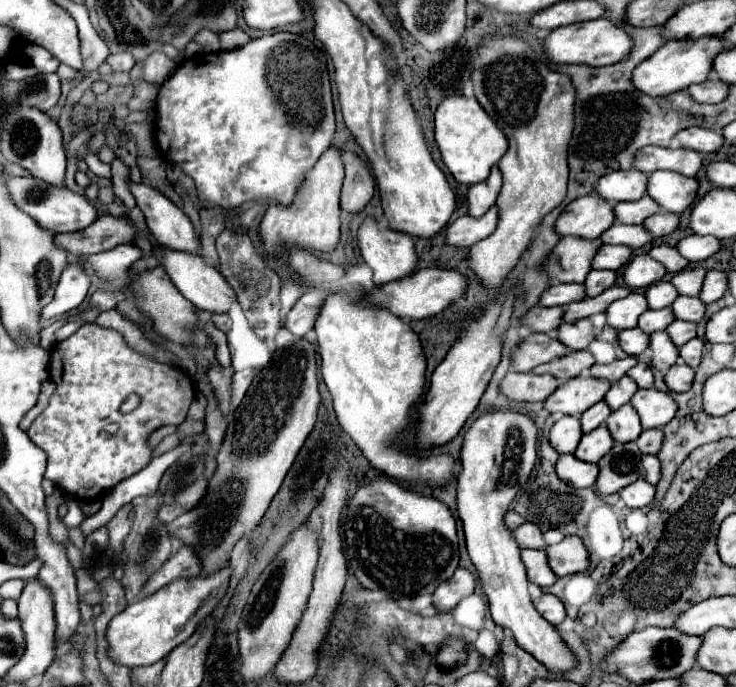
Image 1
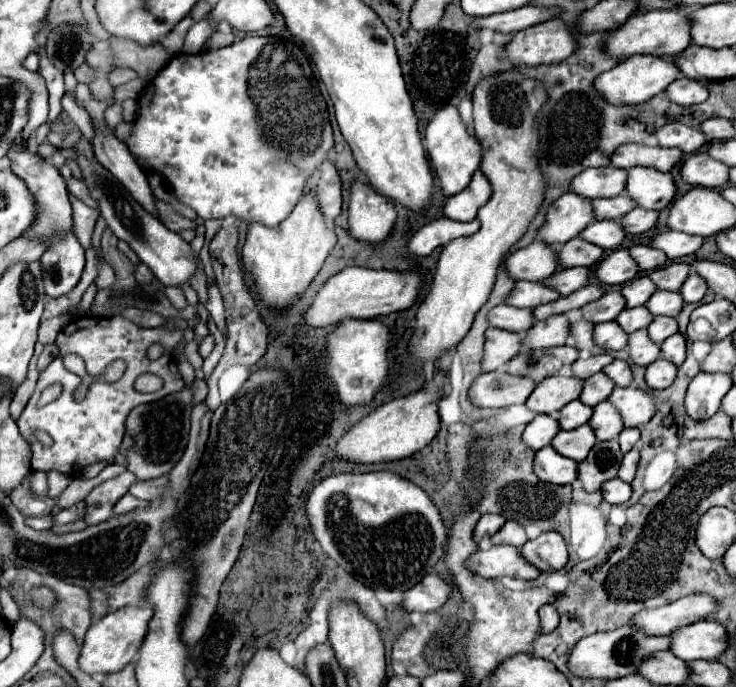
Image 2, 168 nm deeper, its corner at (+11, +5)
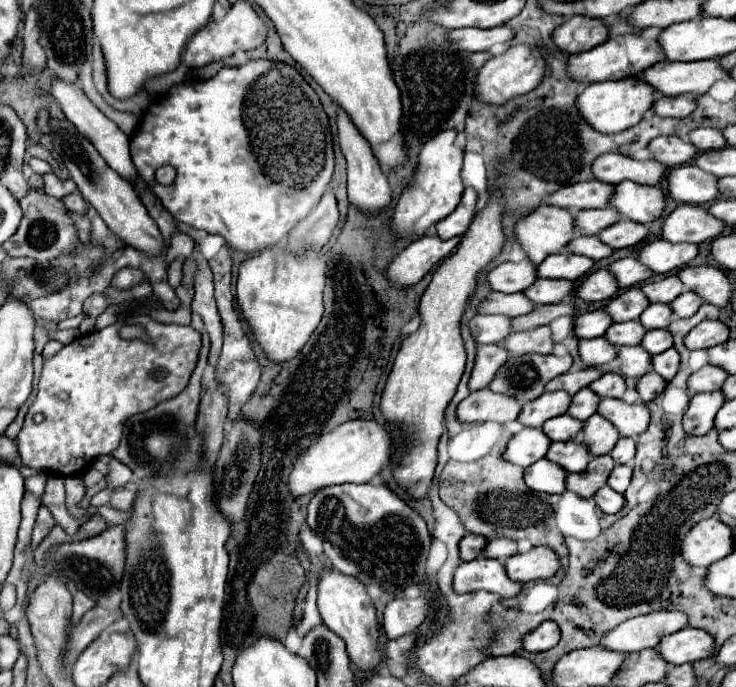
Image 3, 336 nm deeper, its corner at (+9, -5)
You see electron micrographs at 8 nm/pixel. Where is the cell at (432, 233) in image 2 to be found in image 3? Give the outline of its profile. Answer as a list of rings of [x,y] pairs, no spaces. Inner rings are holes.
[[[422,236],[408,244],[386,268],[386,278],[390,284],[396,284],[400,288],[408,288],[418,284],[424,274],[432,270],[434,264],[448,258],[452,250],[460,244],[460,238],[440,240],[438,236]]]

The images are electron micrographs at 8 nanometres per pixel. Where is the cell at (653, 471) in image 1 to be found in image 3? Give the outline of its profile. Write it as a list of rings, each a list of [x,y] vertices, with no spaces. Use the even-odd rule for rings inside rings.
[[[614,466],[612,472],[610,472],[610,478],[608,478],[608,486],[622,494],[628,488],[630,478],[632,478],[632,468],[630,466]]]

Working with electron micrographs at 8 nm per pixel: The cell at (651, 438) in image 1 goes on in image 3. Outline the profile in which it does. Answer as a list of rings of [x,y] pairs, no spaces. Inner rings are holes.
[[[620,438],[614,446],[614,450],[610,452],[610,456],[616,464],[628,464],[634,458],[634,452],[636,452],[634,438]]]

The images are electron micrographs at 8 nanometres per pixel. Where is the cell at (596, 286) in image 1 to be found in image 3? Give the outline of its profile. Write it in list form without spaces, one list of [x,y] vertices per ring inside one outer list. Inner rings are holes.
[[[536,280],[524,290],[524,296],[534,304],[554,304],[568,298],[572,292],[570,280]]]

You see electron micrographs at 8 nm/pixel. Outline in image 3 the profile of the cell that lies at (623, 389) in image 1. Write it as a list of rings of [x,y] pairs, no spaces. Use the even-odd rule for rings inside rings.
[[[582,388],[582,392],[578,392],[578,394],[572,396],[572,402],[568,406],[568,414],[572,418],[584,422],[584,420],[588,420],[596,412],[598,402],[600,402],[600,396],[596,396],[588,388]]]

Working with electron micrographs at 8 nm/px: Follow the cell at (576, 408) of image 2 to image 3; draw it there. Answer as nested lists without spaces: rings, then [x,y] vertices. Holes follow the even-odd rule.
[[[562,414],[562,416],[550,418],[550,420],[542,426],[542,432],[544,432],[552,442],[566,442],[566,440],[576,438],[576,436],[580,434],[580,428],[582,428],[582,422],[580,422],[580,420],[574,420],[572,416]]]

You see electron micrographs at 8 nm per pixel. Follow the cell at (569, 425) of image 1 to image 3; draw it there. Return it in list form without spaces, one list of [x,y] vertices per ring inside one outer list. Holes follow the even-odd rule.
[[[524,428],[518,434],[514,434],[506,446],[506,460],[516,466],[530,466],[536,460],[546,456],[546,448],[550,446],[550,440],[544,432],[538,428]]]

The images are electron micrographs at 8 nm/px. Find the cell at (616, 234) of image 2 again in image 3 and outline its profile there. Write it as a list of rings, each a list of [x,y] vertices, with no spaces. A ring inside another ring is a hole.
[[[578,236],[574,240],[570,240],[566,244],[566,250],[572,254],[580,254],[586,256],[590,260],[600,260],[600,258],[608,258],[614,250],[610,250],[610,246],[602,244],[596,236]]]

